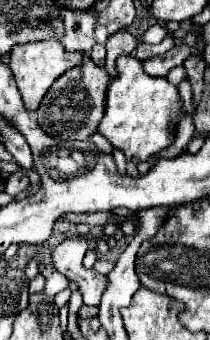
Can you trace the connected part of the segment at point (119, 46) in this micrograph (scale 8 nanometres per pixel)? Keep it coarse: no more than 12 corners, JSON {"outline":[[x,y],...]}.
{"outline":[[129,31],[109,37],[105,69],[119,75],[117,57],[131,55],[139,41]]}

